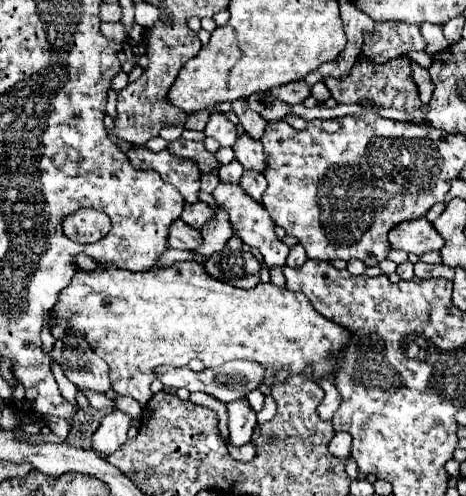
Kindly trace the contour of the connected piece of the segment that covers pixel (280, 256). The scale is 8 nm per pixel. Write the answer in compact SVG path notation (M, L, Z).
M220 181L218 187L214 189L212 197L216 199L216 205L228 213L228 219L230 219L230 223L232 223L234 233L236 233L246 245L258 249L258 251L262 253L264 263L266 263L268 267L284 265L284 261L286 261L290 249L276 237L276 233L274 233L274 221L272 221L272 217L268 215L266 207L264 207L260 201L254 201L252 197L248 197L238 183L222 183L222 181Z

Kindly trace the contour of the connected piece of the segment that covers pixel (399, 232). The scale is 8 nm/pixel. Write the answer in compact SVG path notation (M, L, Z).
M426 217L396 225L396 229L392 229L388 239L392 241L392 249L402 249L406 253L416 255L444 247L444 239Z

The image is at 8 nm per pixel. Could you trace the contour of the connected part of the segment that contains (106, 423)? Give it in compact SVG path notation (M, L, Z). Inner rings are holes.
M122 411L108 413L92 435L92 449L106 455L112 455L114 451L118 451L128 439L126 433L130 429L130 423L132 419Z

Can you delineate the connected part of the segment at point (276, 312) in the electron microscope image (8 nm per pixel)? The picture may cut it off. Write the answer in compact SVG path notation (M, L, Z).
M180 261L166 269L150 269L144 273L132 273L116 269L114 265L100 265L96 271L78 269L72 277L72 287L66 287L54 313L54 325L58 319L68 319L68 333L88 339L90 347L110 367L110 383L118 395L130 395L140 405L146 405L152 397L150 383L156 379L152 369L156 365L184 367L192 359L200 359L208 369L216 369L226 361L244 359L256 361L274 371L288 367L290 375L306 377L306 367L312 367L312 379L332 379L336 365L352 343L352 333L322 317L306 299L304 293L294 293L272 283L258 283L252 289L238 289L228 283L212 279L202 263Z

